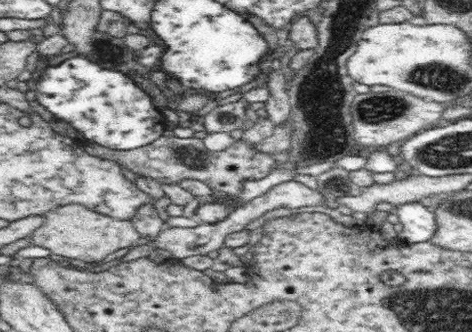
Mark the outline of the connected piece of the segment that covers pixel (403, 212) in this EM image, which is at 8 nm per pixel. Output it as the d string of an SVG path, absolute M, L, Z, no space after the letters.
M409 202L396 209L399 218L399 240L409 244L429 241L438 229L435 214L420 202Z

